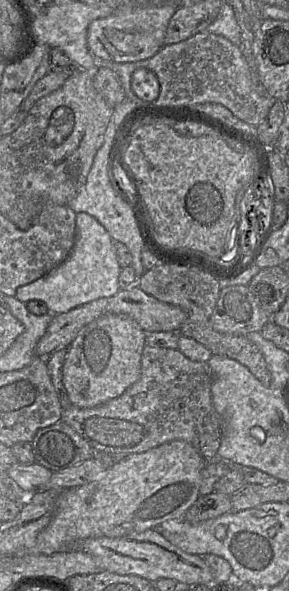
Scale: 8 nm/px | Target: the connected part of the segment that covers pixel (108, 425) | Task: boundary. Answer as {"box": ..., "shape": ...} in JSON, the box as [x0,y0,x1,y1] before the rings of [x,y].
{"box":[62,345,221,458],"shape":[[[145,345],[139,379],[117,398],[93,408],[73,404],[62,412],[62,421],[76,431],[97,453],[142,453],[172,440],[190,443],[204,458],[216,458],[221,442],[221,420],[211,397],[211,370],[207,362],[192,361],[178,349]]]}

